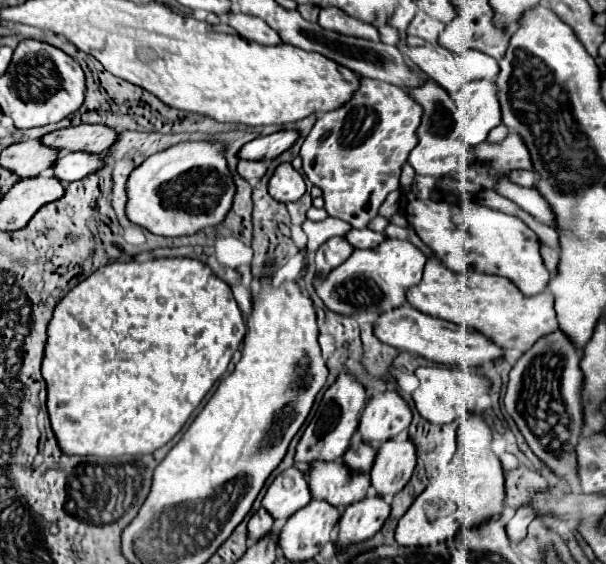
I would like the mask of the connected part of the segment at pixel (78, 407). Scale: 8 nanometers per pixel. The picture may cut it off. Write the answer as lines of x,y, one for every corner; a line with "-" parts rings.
157,258
147,262
115,262
107,264
99,270
95,270
89,278
79,282
75,288
67,292
67,296
59,302
59,306
53,310
53,318
47,326
47,342
45,342
45,354
43,354
43,366
41,374
47,384
47,410
49,420
53,420
53,432
57,438
57,444
61,446
63,454
69,456
123,456
123,454
149,454
157,448
165,446
187,422
187,418
193,414
193,410
199,406
199,402
205,398
205,394
213,388
213,384
227,372
227,366
239,348
241,340
245,338
247,326
241,316
241,310
237,308
237,302
233,298
233,292
227,282
223,282
219,276
213,274
213,270
195,258

